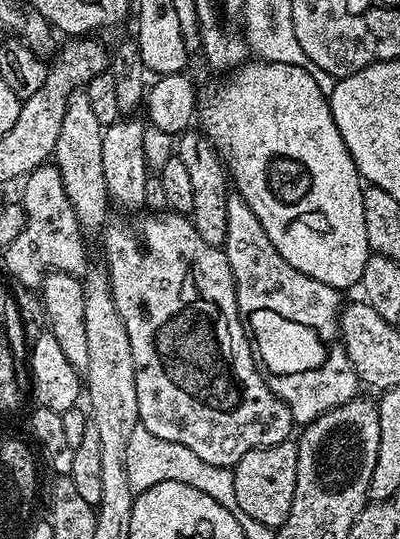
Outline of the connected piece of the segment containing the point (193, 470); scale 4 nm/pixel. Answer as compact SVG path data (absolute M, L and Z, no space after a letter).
M139 428L132 431L132 439L128 439L128 483L135 494L142 493L148 487L156 487L156 483L188 483L188 487L196 487L196 491L204 491L204 495L212 495L220 507L231 511L237 510L236 483L233 468L225 465L204 463L200 455L195 455L188 447L180 443L168 443L168 439L160 439L160 435L152 435L152 431Z

